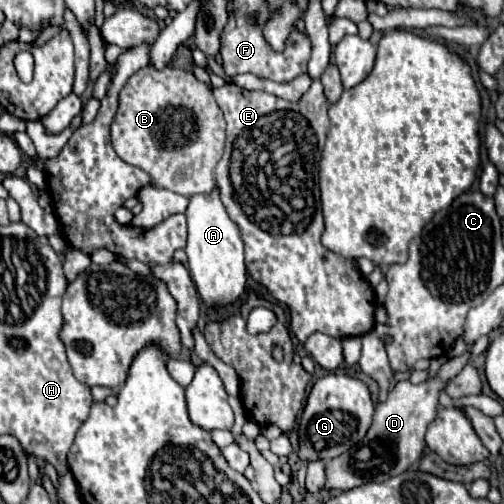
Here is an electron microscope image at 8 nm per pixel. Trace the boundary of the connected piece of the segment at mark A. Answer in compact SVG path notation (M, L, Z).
M214 187L212 193L192 195L188 199L186 219L188 219L188 269L192 281L208 305L226 307L234 303L246 289L246 267L244 249L238 225L228 217L224 203L220 201L220 189Z

